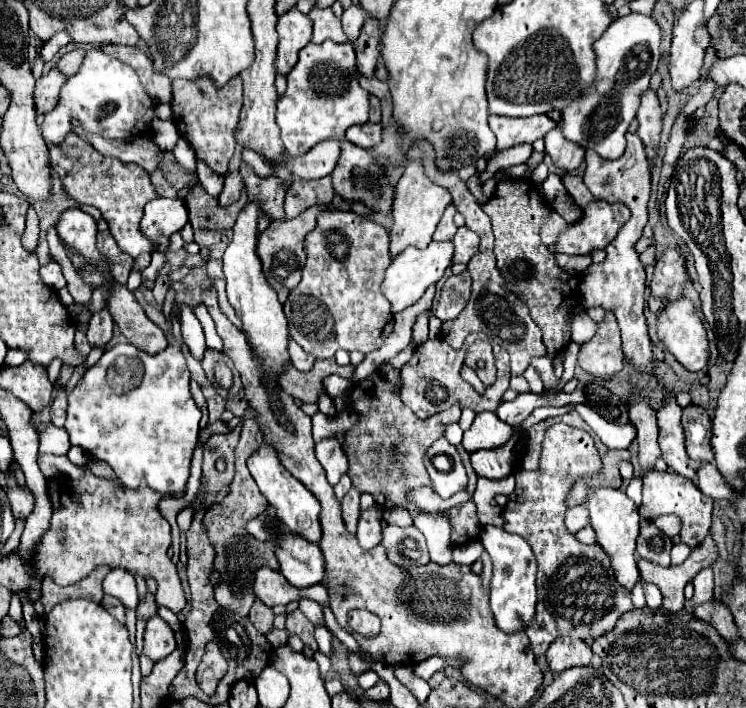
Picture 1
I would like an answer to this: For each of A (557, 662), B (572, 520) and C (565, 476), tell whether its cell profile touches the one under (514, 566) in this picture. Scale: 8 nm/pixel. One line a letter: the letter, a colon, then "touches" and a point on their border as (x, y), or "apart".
A: apart
B: apart
C: touches (536, 569)

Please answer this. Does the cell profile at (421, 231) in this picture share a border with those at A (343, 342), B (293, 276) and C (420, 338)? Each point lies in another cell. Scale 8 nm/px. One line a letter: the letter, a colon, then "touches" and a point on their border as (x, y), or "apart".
A: touches (388, 246)
B: apart
C: apart

